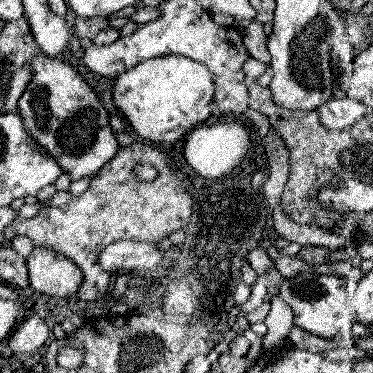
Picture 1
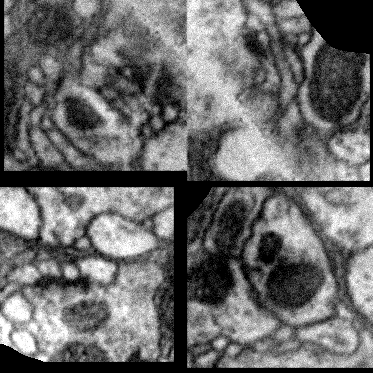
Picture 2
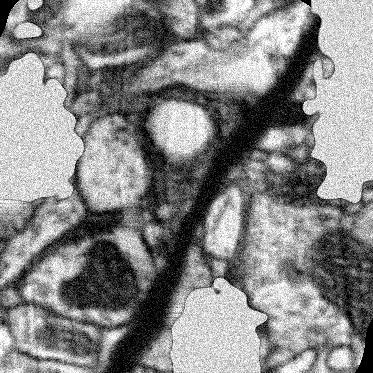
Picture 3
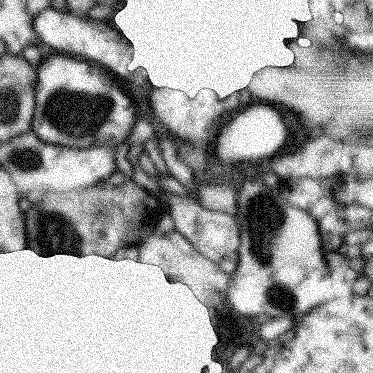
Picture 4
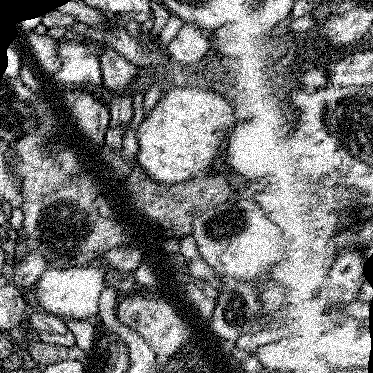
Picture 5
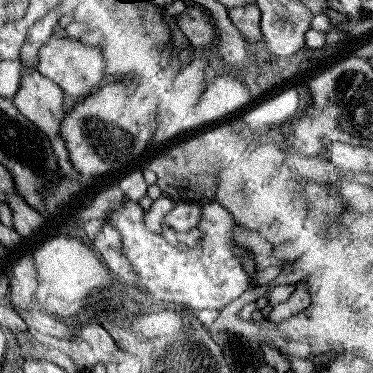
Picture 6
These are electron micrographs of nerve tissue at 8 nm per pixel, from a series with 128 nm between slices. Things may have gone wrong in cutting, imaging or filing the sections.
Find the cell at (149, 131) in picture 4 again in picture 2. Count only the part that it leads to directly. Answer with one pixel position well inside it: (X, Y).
(338, 335)

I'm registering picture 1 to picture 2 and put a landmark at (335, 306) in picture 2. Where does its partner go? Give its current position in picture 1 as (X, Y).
(124, 134)

